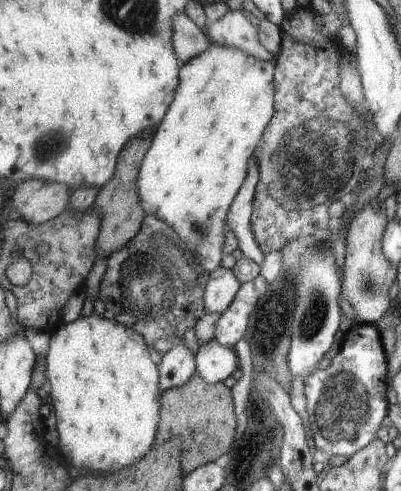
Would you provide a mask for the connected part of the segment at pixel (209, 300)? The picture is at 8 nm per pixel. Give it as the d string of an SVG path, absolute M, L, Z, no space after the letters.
M217 267L208 274L203 289L203 306L208 313L221 314L230 305L241 283L229 268Z

